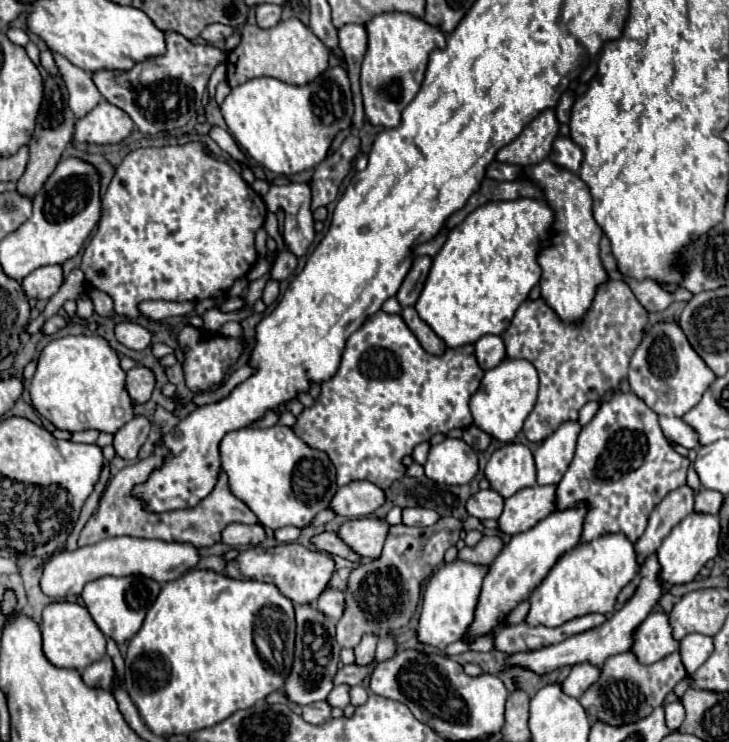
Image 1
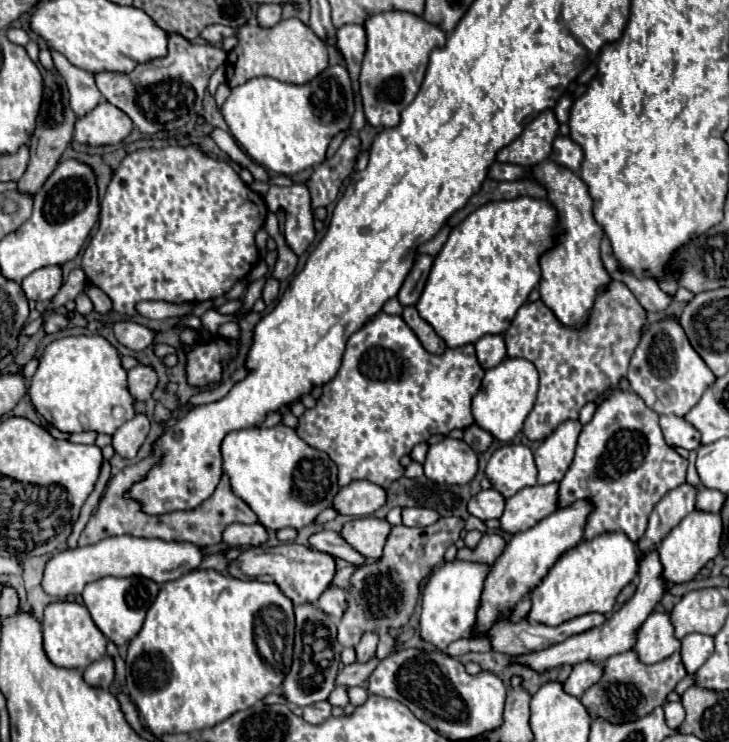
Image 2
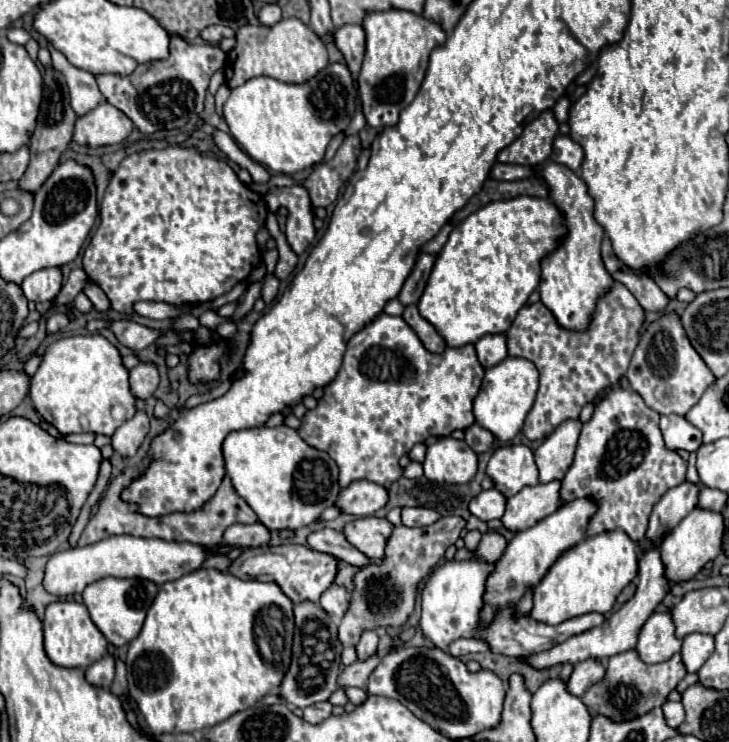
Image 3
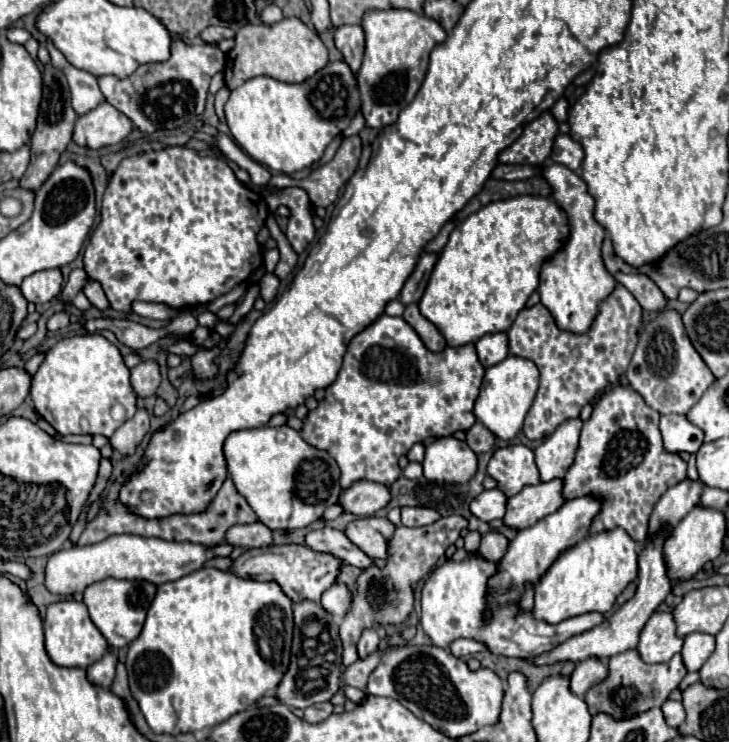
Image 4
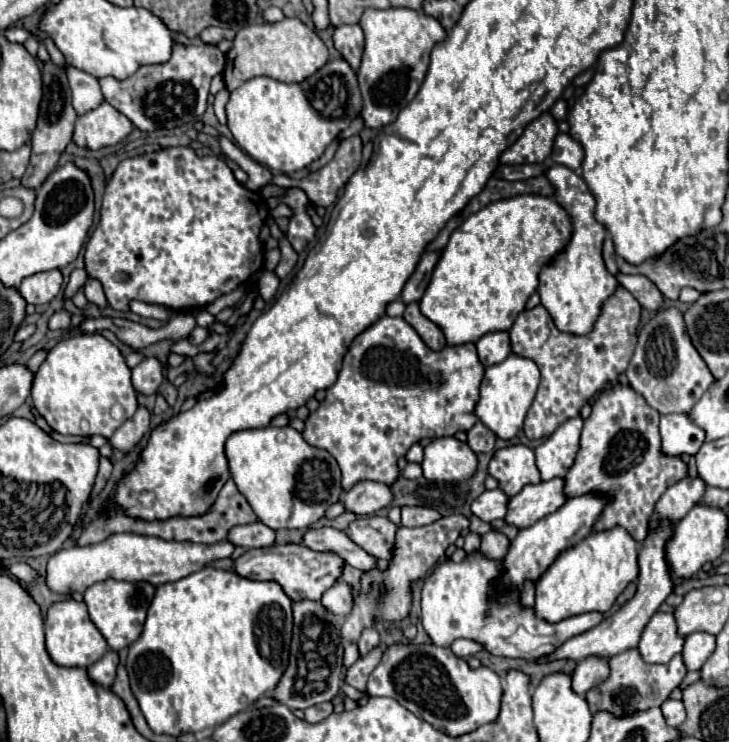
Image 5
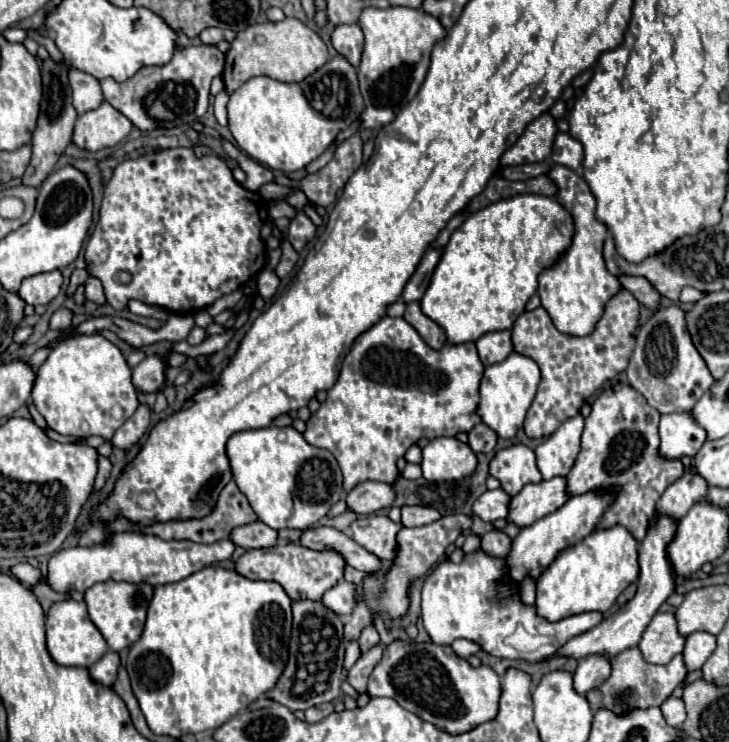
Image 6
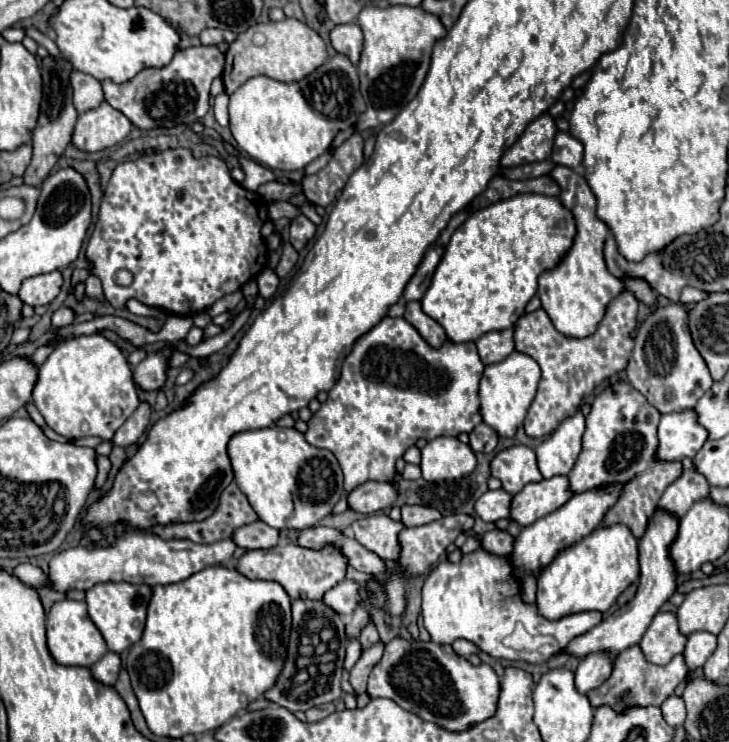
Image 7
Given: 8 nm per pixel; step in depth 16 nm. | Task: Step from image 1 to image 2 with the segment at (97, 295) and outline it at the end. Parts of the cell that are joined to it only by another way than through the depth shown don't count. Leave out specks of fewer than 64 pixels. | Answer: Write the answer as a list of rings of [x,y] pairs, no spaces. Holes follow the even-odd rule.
[[[88,284],[84,292],[86,292],[88,298],[92,300],[94,310],[96,310],[98,314],[110,314],[110,312],[112,312],[112,300],[110,300],[102,290],[98,290],[96,286],[90,286],[90,284]]]

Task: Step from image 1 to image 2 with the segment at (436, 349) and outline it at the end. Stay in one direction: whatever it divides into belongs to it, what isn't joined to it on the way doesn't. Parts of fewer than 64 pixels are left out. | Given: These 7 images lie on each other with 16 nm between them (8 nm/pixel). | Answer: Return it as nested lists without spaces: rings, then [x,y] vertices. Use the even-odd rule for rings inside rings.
[[[406,306],[404,312],[402,312],[402,318],[404,318],[404,322],[410,326],[410,330],[418,336],[420,344],[422,344],[430,354],[442,354],[442,352],[446,350],[444,340],[432,330],[432,326],[430,326],[428,322],[424,322],[424,320],[418,316],[418,312],[416,312],[414,306]]]

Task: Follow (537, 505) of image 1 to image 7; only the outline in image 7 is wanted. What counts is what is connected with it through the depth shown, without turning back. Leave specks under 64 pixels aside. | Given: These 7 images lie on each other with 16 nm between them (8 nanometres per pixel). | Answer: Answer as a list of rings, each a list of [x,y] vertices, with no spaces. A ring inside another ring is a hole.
[[[554,476],[536,484],[526,484],[510,504],[510,522],[530,526],[542,516],[558,510],[572,496],[566,476]]]

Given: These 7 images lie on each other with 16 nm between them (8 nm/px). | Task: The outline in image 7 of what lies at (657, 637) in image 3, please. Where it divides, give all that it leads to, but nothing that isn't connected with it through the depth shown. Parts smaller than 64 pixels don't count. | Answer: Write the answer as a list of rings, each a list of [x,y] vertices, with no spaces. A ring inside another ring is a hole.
[[[658,612],[640,640],[640,650],[652,664],[668,664],[676,654],[684,652],[684,646],[686,636],[680,634],[676,614],[672,612]]]

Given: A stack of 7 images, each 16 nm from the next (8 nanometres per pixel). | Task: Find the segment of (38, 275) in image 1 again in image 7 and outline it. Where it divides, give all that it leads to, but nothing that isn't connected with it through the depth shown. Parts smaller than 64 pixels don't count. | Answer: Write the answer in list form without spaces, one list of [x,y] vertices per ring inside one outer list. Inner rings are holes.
[[[58,270],[48,274],[38,274],[22,282],[18,296],[22,302],[30,306],[46,306],[58,296],[60,286],[62,286],[62,274]]]

